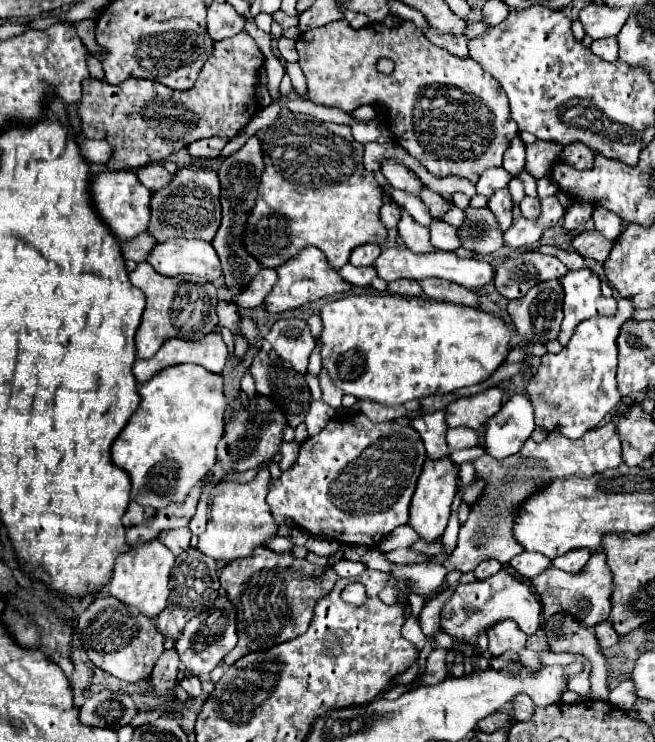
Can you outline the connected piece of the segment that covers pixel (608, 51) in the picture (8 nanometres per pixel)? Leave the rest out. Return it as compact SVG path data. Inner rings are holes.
M616 38L594 40L592 46L590 46L590 50L592 50L596 56L600 56L600 58L604 58L604 60L608 60L608 62L618 60L618 44L616 44Z

